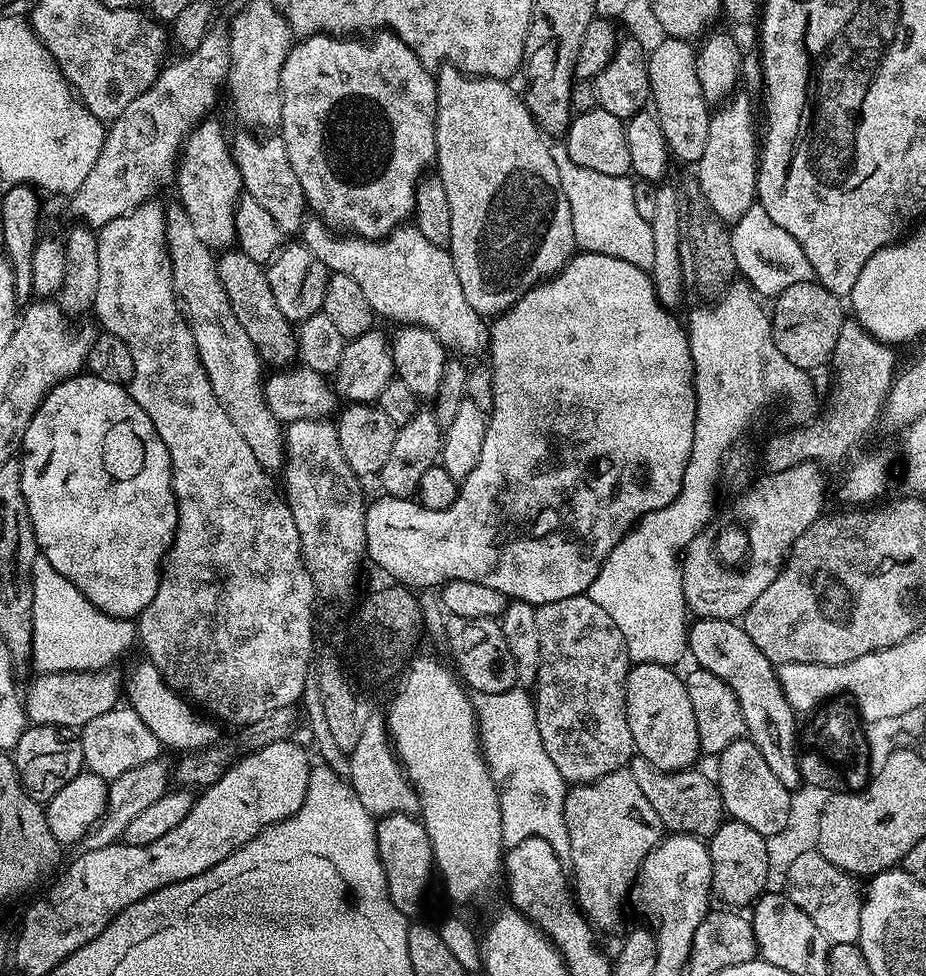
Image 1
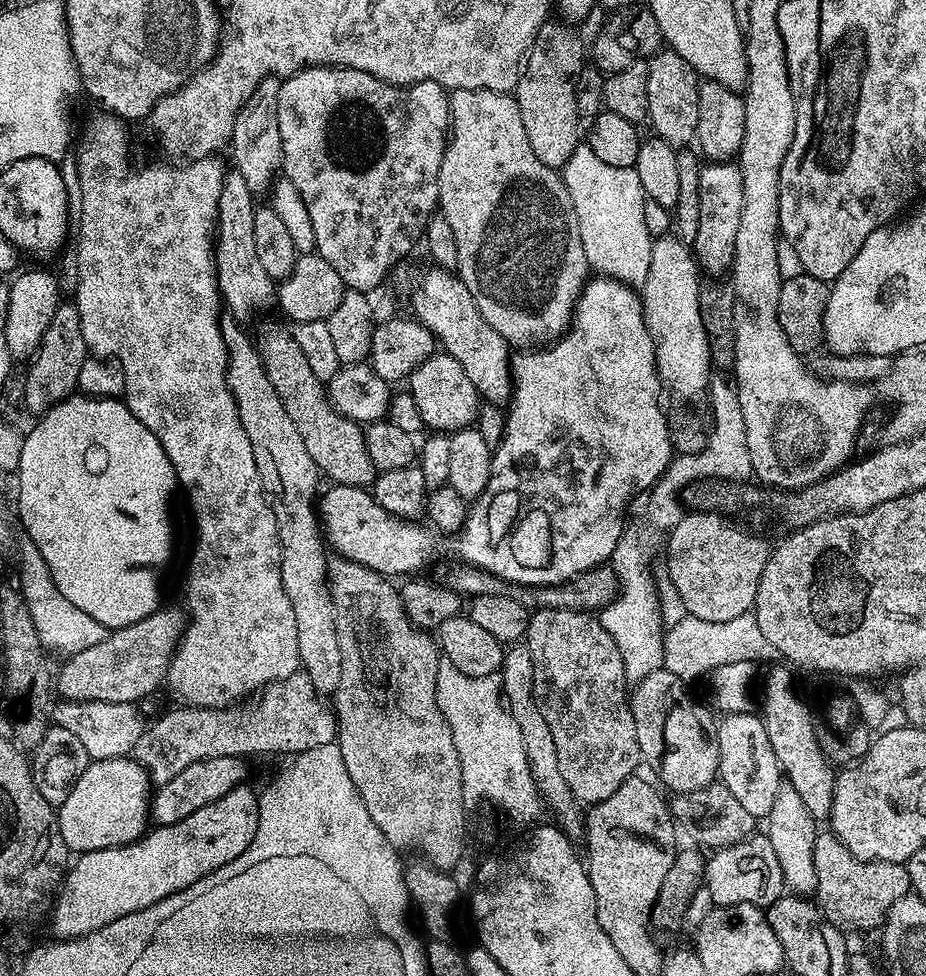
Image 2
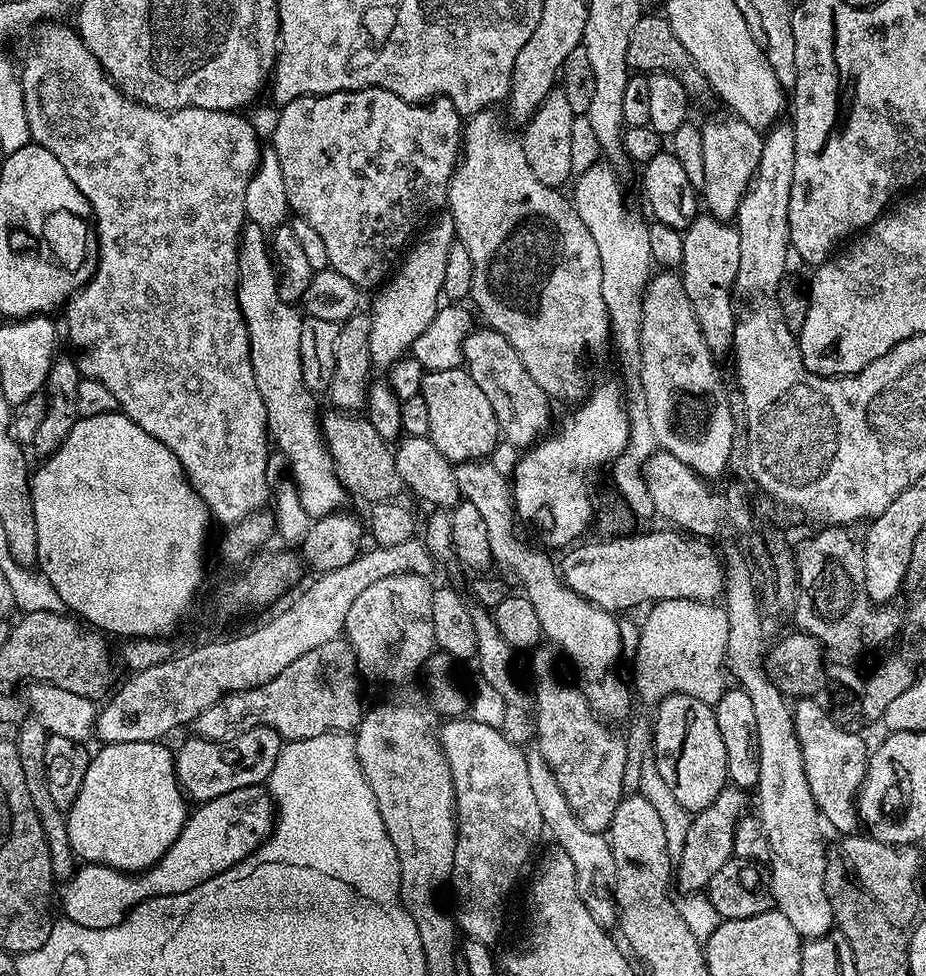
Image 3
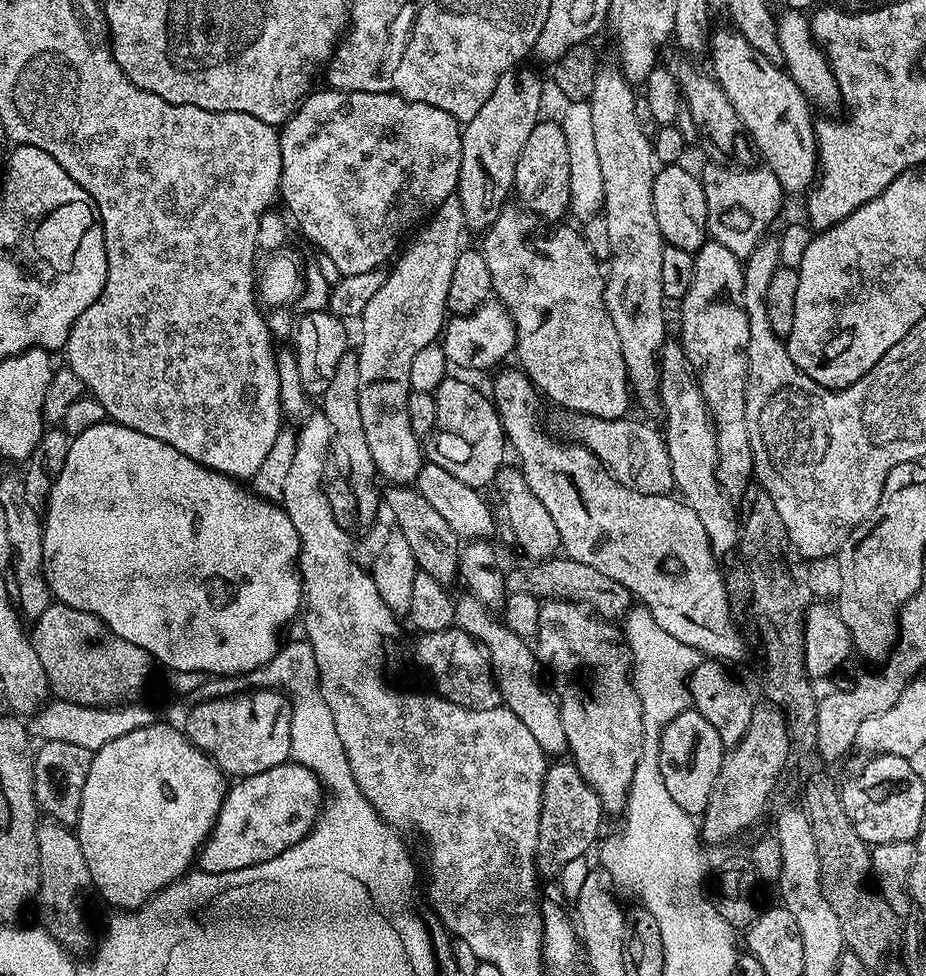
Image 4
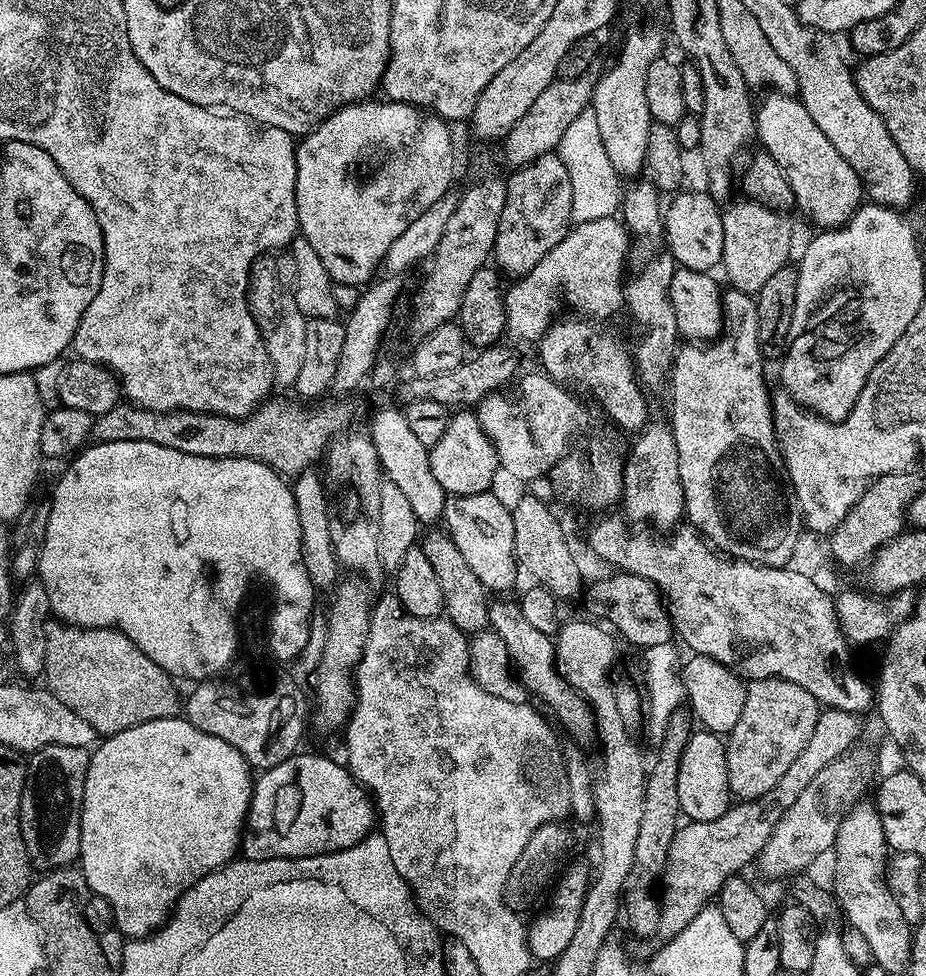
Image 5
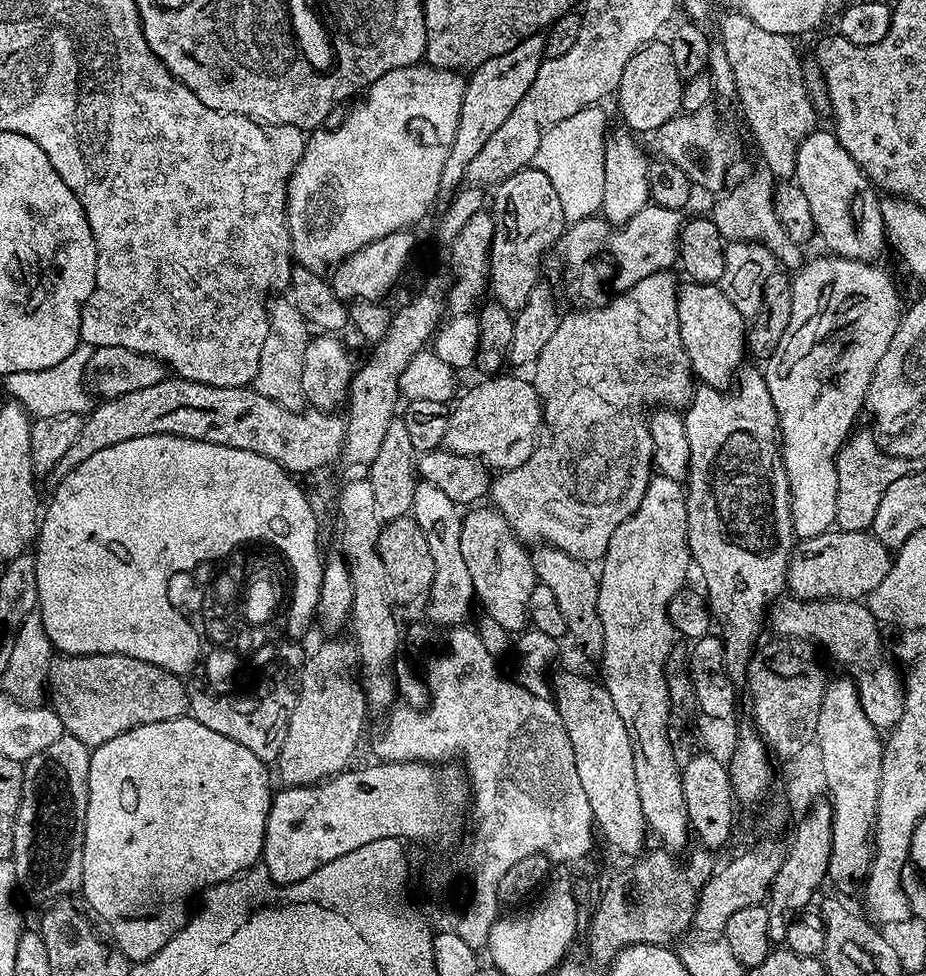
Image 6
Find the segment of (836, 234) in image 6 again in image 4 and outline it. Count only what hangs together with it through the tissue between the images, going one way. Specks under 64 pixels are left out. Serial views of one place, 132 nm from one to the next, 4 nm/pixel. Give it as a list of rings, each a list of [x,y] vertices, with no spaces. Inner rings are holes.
[[[723,27],[710,36],[711,75],[734,106],[748,139],[764,159],[761,161],[778,178],[785,193],[807,193],[818,176],[816,125],[809,100],[777,61],[758,54],[739,32]]]

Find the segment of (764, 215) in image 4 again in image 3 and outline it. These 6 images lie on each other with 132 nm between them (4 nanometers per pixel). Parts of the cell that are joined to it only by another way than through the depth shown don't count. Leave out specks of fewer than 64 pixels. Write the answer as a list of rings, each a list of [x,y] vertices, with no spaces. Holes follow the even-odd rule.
[[[731,114],[716,116],[700,128],[700,172],[704,175],[702,204],[707,215],[725,222],[736,215],[738,206],[756,173],[760,151],[764,145],[761,129],[742,122]]]

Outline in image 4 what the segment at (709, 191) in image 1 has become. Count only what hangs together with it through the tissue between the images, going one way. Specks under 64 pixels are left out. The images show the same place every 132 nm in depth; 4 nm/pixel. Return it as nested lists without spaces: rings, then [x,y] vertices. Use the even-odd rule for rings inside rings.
[[[711,238],[704,241],[694,254],[696,261],[692,267],[690,290],[679,301],[680,333],[678,339],[684,347],[684,356],[700,387],[702,398],[712,414],[712,424],[716,427],[718,446],[718,466],[716,477],[724,491],[729,494],[743,493],[753,479],[752,451],[746,434],[746,382],[748,381],[748,343],[750,342],[750,322],[744,309],[744,266],[743,263],[726,250],[718,241]]]

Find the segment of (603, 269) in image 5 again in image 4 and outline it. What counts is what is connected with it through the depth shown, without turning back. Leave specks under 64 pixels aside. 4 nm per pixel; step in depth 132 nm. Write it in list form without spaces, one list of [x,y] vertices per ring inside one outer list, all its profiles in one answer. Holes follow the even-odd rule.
[[[489,298],[465,316],[452,316],[444,325],[442,347],[449,365],[453,369],[469,368],[472,372],[484,372],[487,368],[496,370],[516,350],[516,324],[510,318],[506,306],[500,300]]]

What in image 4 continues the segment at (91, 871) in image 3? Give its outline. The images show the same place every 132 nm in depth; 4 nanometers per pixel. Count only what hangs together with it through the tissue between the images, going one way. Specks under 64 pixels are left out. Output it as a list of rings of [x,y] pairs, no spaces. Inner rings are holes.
[[[285,762],[270,770],[235,781],[224,793],[224,801],[208,839],[198,853],[199,871],[222,874],[242,870],[290,850],[316,825],[326,793],[319,778],[306,766]]]

